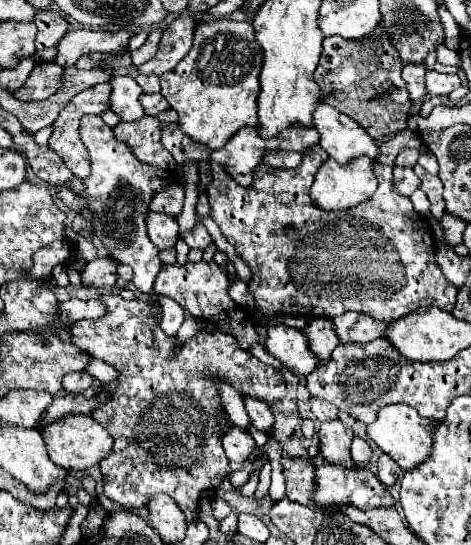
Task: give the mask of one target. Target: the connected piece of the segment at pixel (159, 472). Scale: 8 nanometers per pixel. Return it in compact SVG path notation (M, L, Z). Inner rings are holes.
M116 294L102 296L102 302L106 304L108 314L100 320L76 322L72 328L72 338L74 346L114 366L120 374L114 382L100 386L100 392L108 394L110 400L96 406L90 414L96 422L106 426L114 438L110 456L100 462L104 494L126 508L146 506L154 494L168 494L174 498L186 518L192 520L198 514L198 492L222 484L222 480L228 476L230 460L224 454L220 436L230 430L230 420L220 400L220 388L216 386L222 380L222 384L230 384L242 396L252 396L266 404L276 404L286 396L284 376L278 368L262 364L248 350L240 348L234 336L222 332L210 334L200 330L186 342L178 342L178 338L172 336L168 350L168 336L162 332L158 316L154 314L156 304L124 300Z

